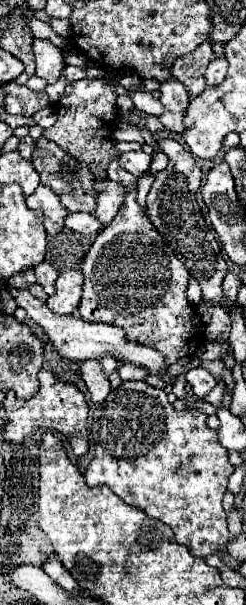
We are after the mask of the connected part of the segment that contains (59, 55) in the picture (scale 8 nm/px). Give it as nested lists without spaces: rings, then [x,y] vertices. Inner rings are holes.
[[[34,38],[32,52],[36,56],[36,76],[44,78],[48,84],[54,84],[60,78],[64,68],[64,52],[50,40]]]

